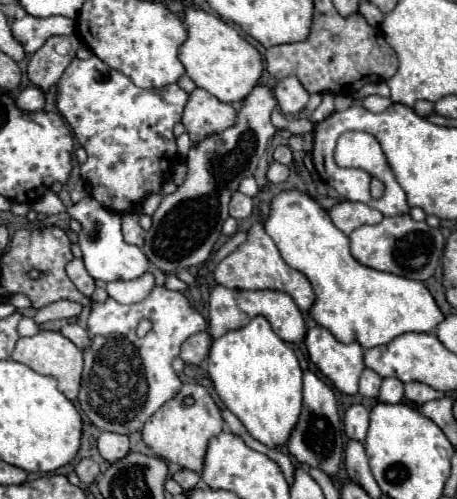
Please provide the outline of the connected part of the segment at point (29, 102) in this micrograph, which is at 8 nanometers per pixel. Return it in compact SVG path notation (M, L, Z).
M29 86L25 88L19 98L17 98L17 106L25 112L37 112L37 110L43 110L45 106L45 94L41 88L37 86Z

